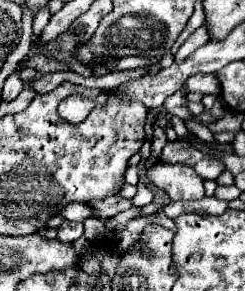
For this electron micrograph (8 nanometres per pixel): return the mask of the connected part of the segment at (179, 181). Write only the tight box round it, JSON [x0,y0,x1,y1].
[148,163,204,201]

